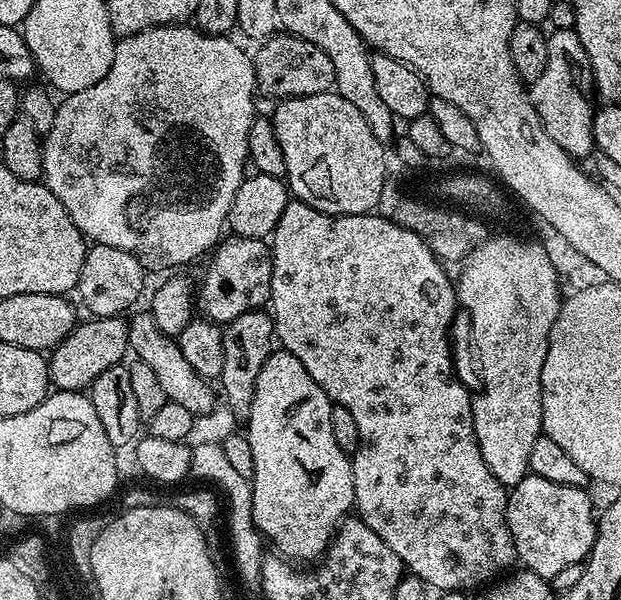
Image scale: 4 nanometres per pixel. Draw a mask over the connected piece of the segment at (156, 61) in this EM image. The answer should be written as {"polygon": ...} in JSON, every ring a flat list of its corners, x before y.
{"polygon":[[171,23,167,27,152,27,151,29,143,29,134,35,127,35,116,40,117,48,115,49,115,57,111,61,111,69,107,69,107,77,103,77,103,81,99,81,99,85,95,85,91,89,83,89,74,95,64,96,60,100,57,112,55,113,55,125,51,125,51,133,43,136,41,145,41,156,43,157,43,182,46,187,51,189,51,193,55,193,55,197,59,197,59,201,63,201,63,209,67,209,67,213,71,217,71,221,75,221,75,225,85,236,86,240,93,243,102,243,103,245,115,245,115,249,123,249,127,253,135,256,146,269,153,267,173,267,169,269,181,269,184,263,193,263,201,254,212,252,222,238,229,221,229,210,231,203,235,198,236,190,239,189,241,182,247,175,247,160,249,157,249,130,255,118,253,112,253,94,258,94,259,88,257,78,255,77,255,69,253,68,253,60,250,52,245,52,239,44,229,35,207,35,204,31,193,25,182,25,180,23]]}

